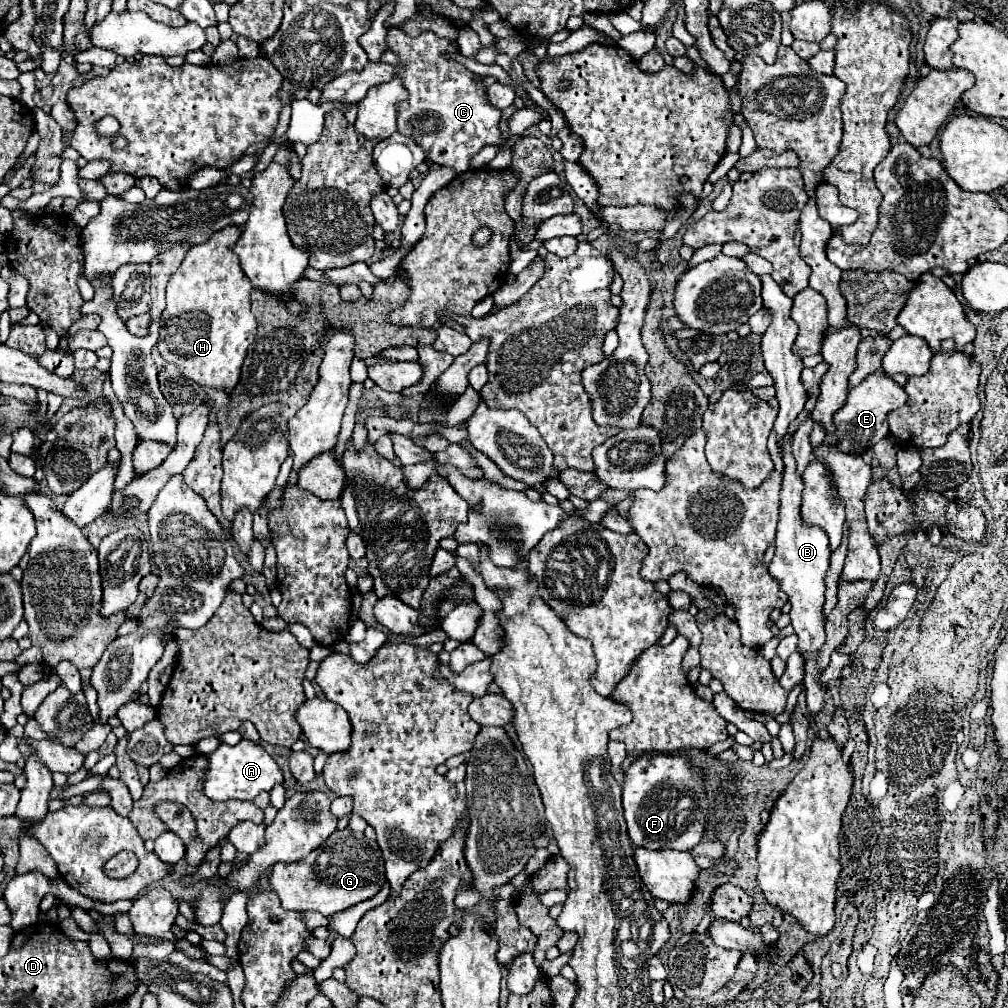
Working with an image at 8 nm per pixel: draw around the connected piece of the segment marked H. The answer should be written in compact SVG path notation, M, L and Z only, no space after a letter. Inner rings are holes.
M229 225L211 235L209 241L193 245L189 249L181 267L173 273L173 277L167 283L167 307L163 311L161 337L157 341L163 359L175 363L185 377L191 377L199 385L215 387L225 393L233 389L239 381L247 347L253 343L257 333L257 321L251 315L251 281L245 277L239 265L239 257L233 253L233 245L239 237L241 229Z

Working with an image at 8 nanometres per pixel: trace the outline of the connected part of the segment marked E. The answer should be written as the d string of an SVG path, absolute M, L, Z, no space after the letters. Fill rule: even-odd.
M877 371L869 375L865 381L861 381L857 387L849 391L849 401L835 413L835 427L839 435L839 449L845 453L865 453L869 451L879 439L887 437L889 423L887 415L893 409L899 409L905 405L907 393L903 387L899 387L889 375L883 371Z

